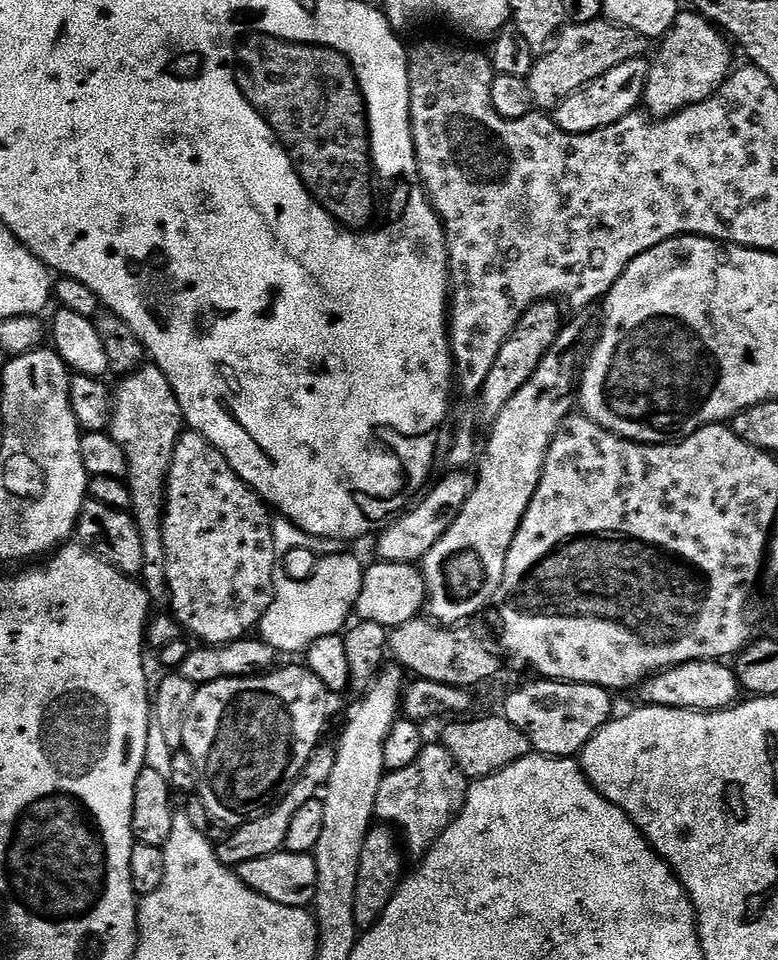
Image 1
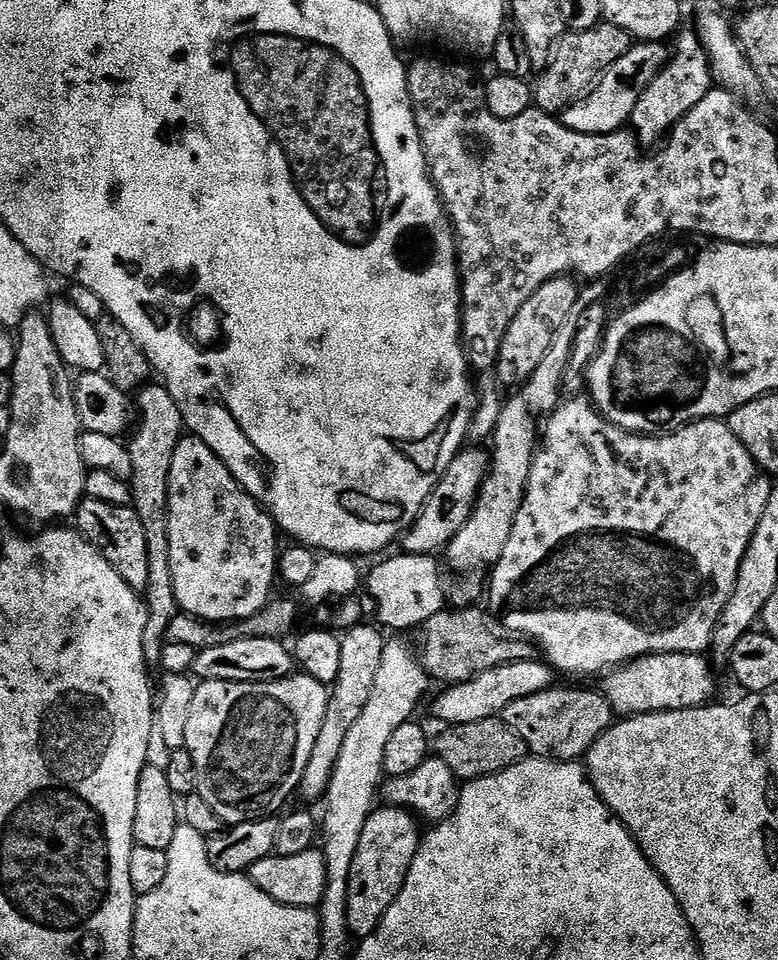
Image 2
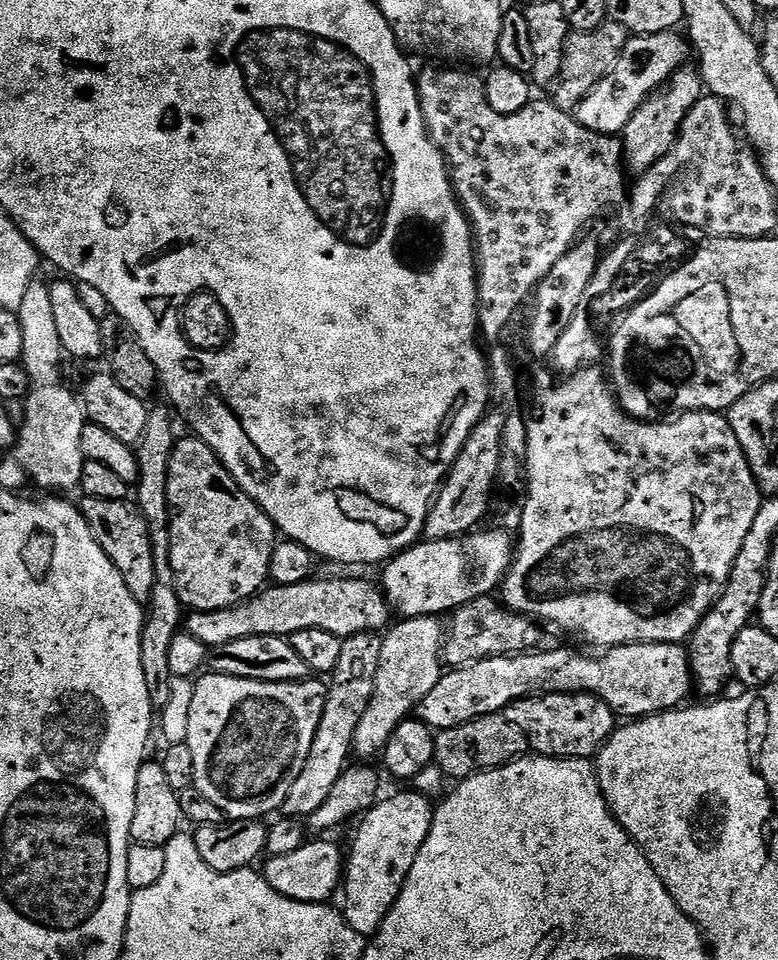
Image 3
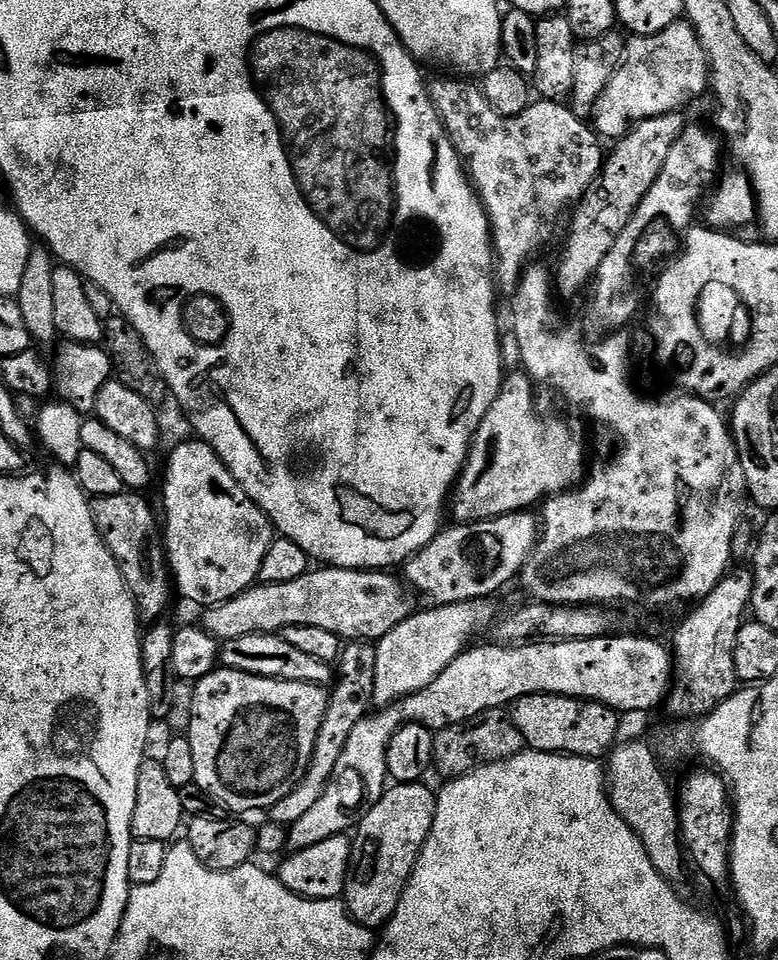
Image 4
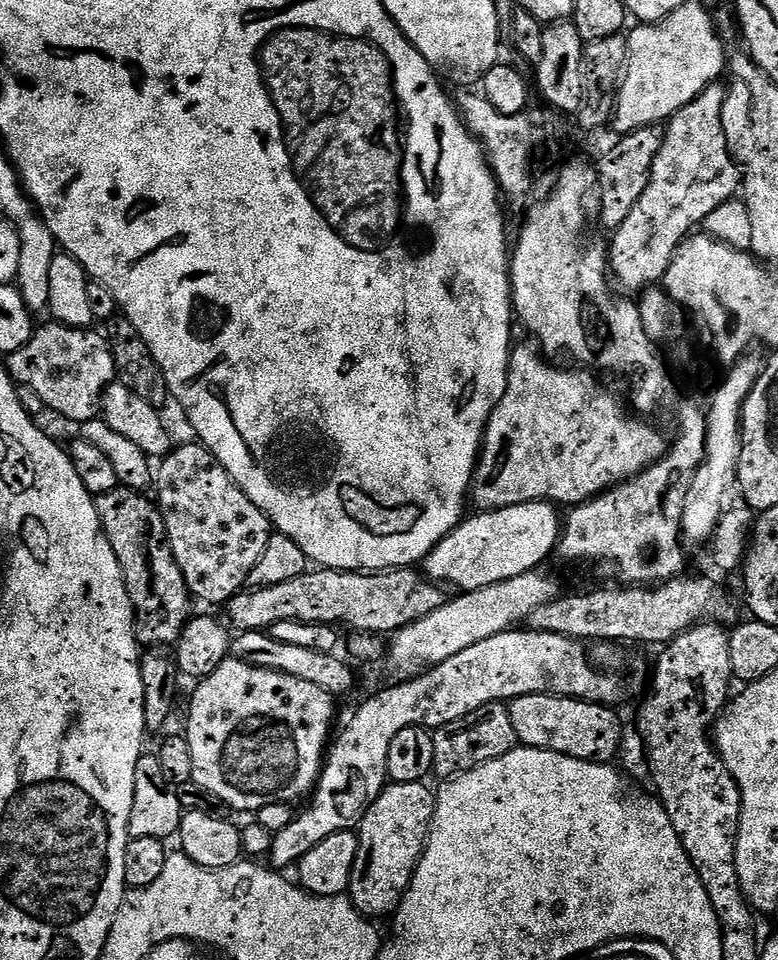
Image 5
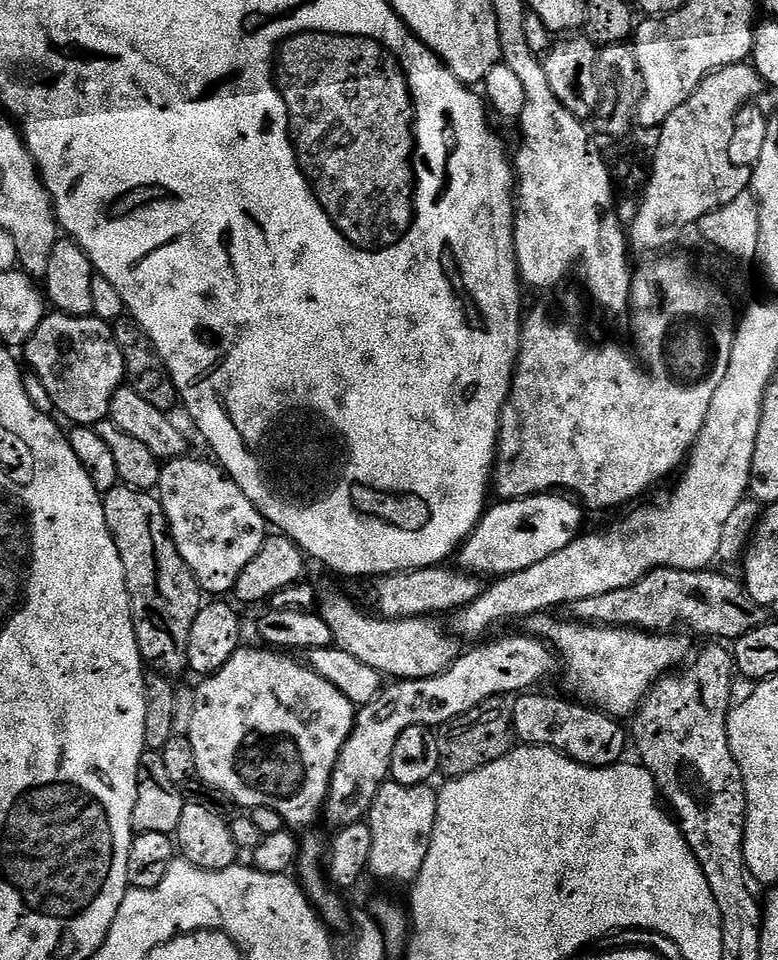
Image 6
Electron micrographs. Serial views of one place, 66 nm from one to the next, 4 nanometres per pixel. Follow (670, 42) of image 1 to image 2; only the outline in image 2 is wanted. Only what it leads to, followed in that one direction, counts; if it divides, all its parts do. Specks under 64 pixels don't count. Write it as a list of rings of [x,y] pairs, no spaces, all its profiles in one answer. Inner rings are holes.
[[[680,30],[671,41],[671,52],[664,67],[656,73],[656,77],[642,90],[638,103],[632,111],[631,131],[644,146],[656,146],[671,132],[672,127],[684,117],[714,87],[712,67],[708,61],[702,42],[696,37],[695,31]],[[676,40],[676,41],[675,41]],[[673,43],[673,44],[672,44]],[[652,144],[652,145],[648,145]]]

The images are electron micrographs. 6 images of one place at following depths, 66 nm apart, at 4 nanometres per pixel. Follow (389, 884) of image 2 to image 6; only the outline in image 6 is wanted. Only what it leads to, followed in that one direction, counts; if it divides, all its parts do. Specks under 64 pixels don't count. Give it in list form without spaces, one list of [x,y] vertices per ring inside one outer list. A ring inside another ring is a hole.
[[[387,780],[375,795],[366,823],[371,830],[369,875],[386,882],[413,883],[429,853],[430,838],[437,820],[437,789],[428,784],[404,787]]]

